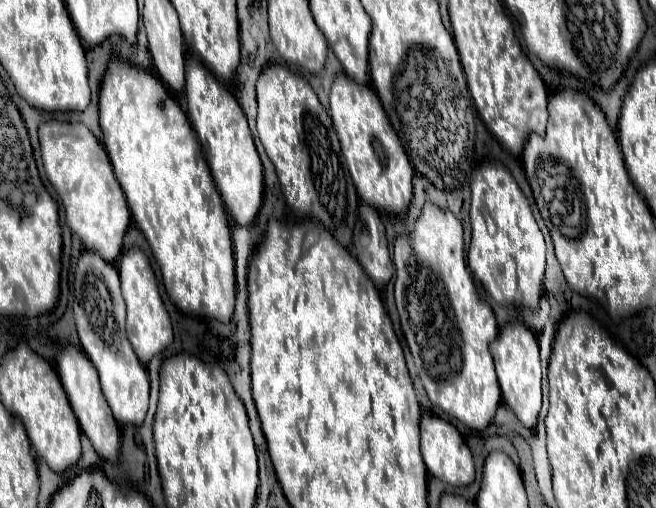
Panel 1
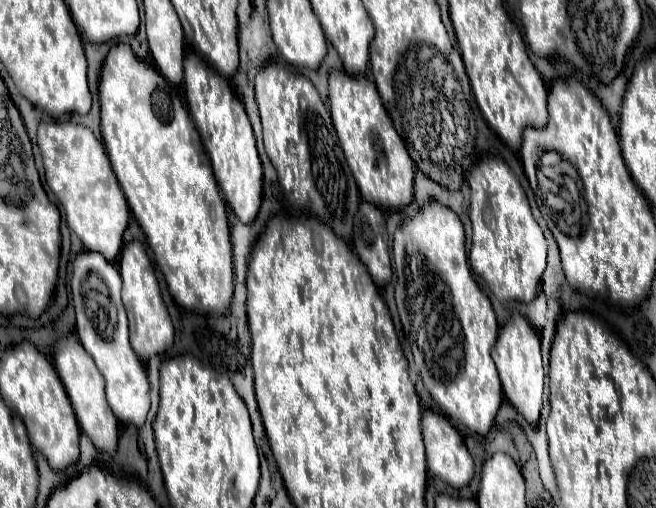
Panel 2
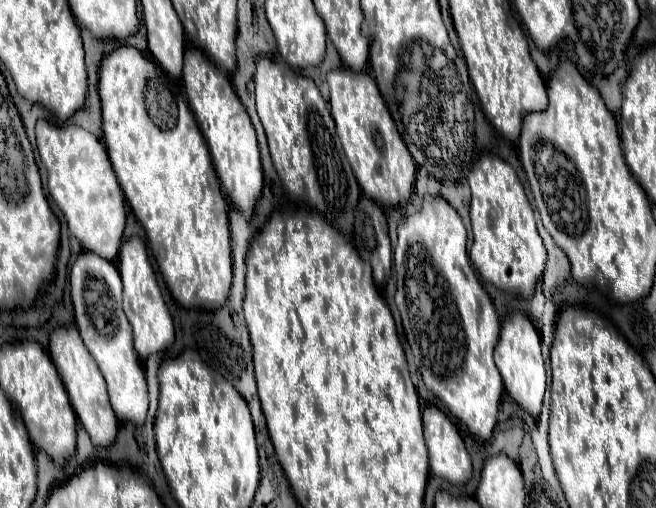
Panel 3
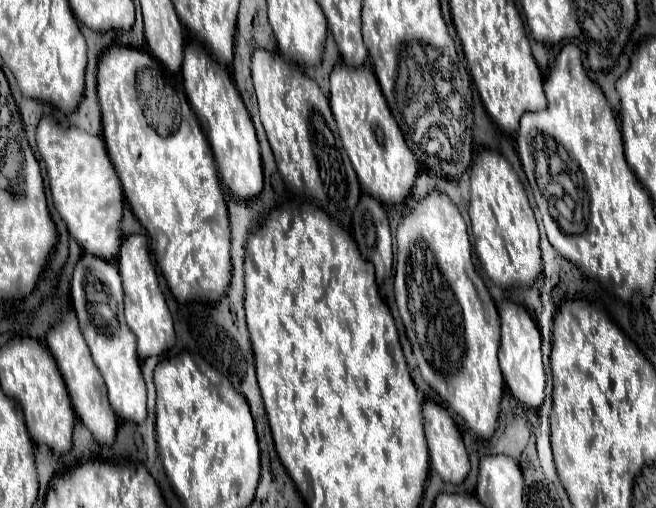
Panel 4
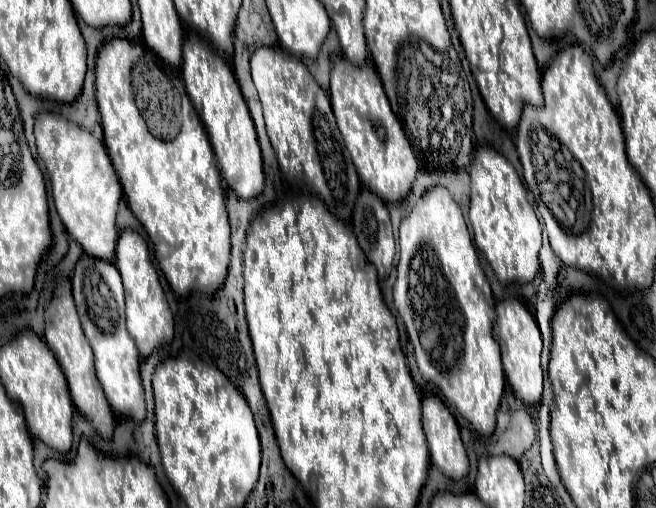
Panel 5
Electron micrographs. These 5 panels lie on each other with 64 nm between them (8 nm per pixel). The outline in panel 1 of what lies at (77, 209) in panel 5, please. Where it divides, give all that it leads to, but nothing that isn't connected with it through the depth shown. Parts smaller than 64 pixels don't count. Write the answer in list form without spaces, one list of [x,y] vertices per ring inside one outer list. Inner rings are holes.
[[[50,120],[40,124],[38,134],[44,170],[64,204],[68,226],[82,240],[86,250],[98,252],[106,262],[112,262],[122,250],[122,238],[130,226],[130,210],[124,192],[112,172],[106,150],[80,122],[70,124]]]

